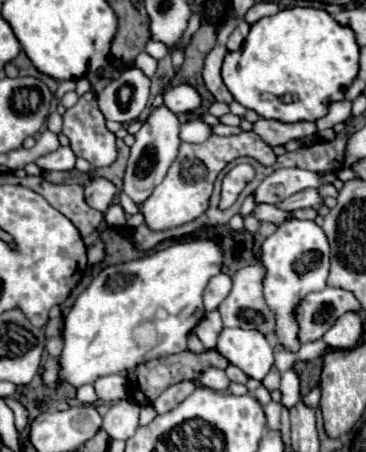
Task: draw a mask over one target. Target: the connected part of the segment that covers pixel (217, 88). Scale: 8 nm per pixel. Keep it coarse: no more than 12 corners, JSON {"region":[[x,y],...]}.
{"region":[[228,19],[218,31],[216,47],[206,55],[202,71],[206,89],[220,103],[232,101],[220,67],[226,41],[238,21]]}

